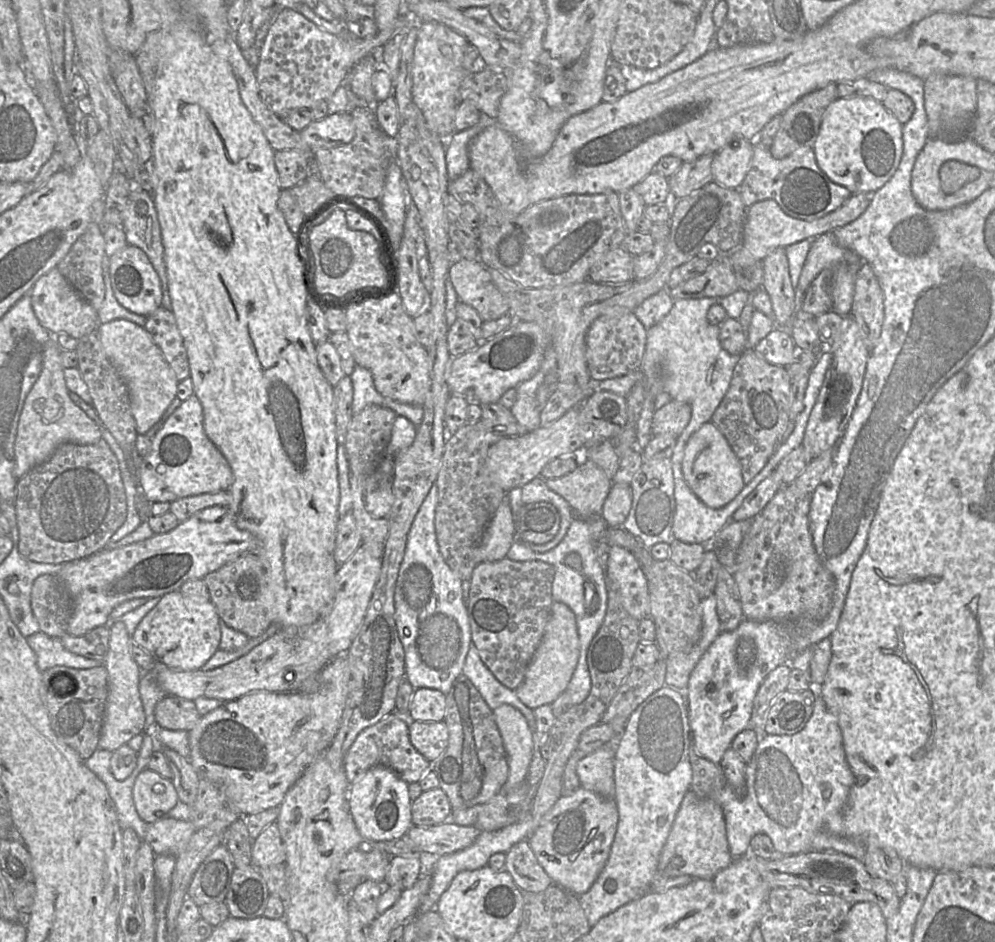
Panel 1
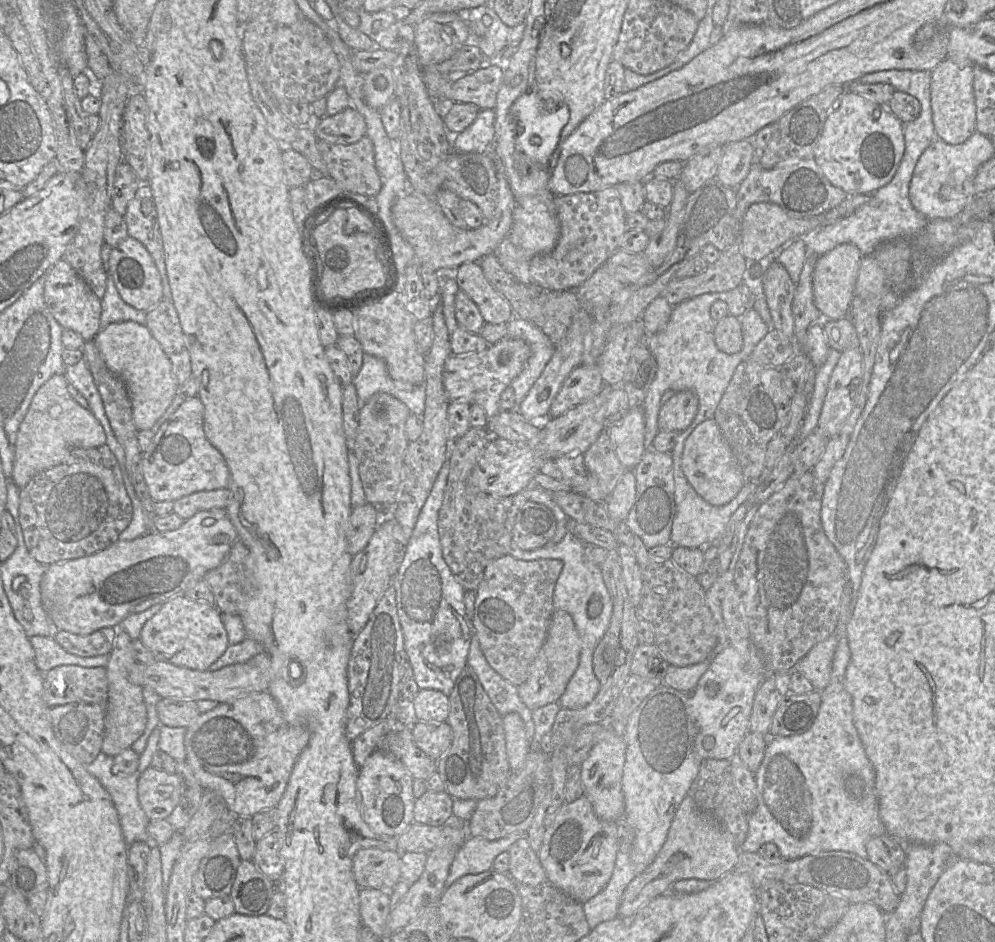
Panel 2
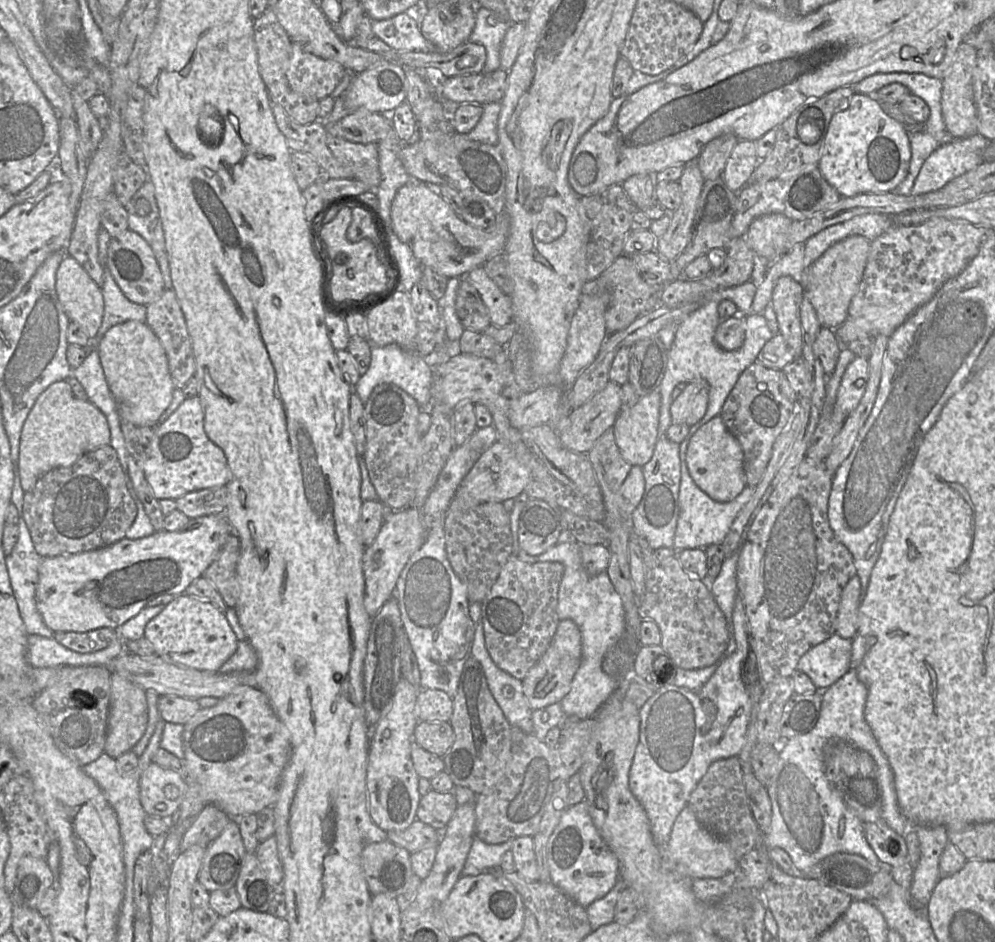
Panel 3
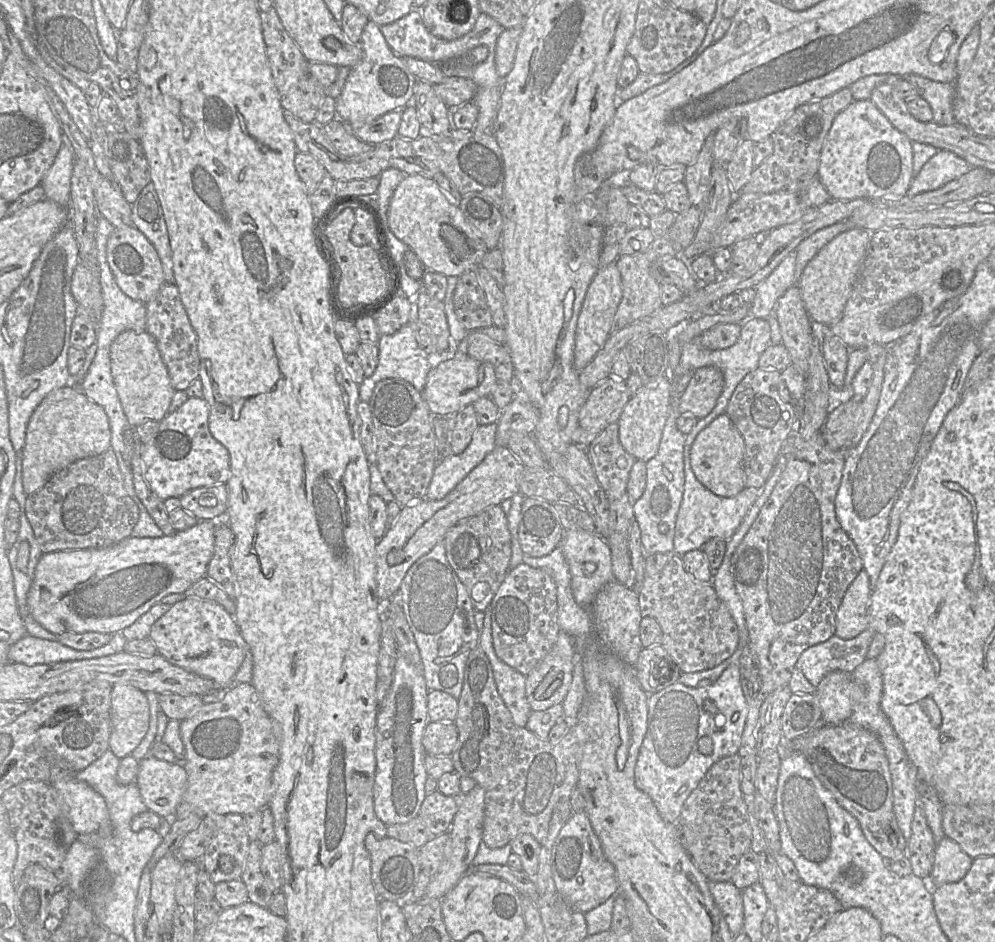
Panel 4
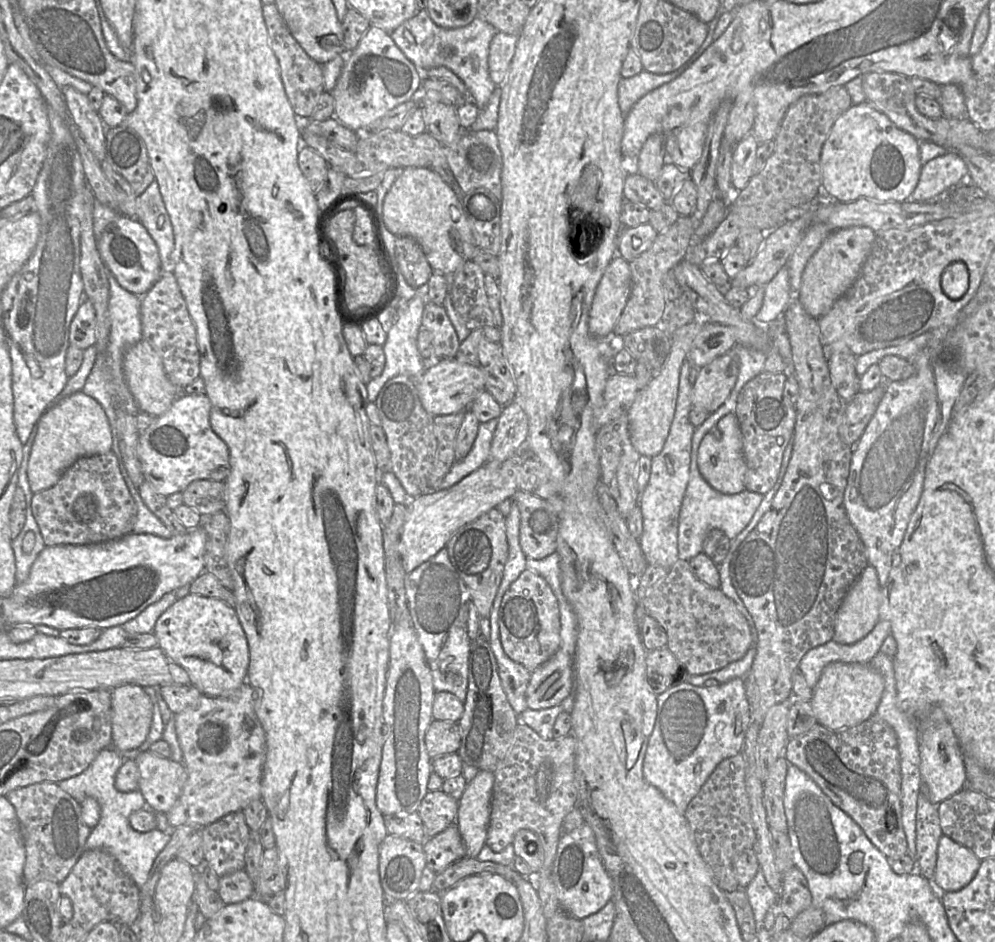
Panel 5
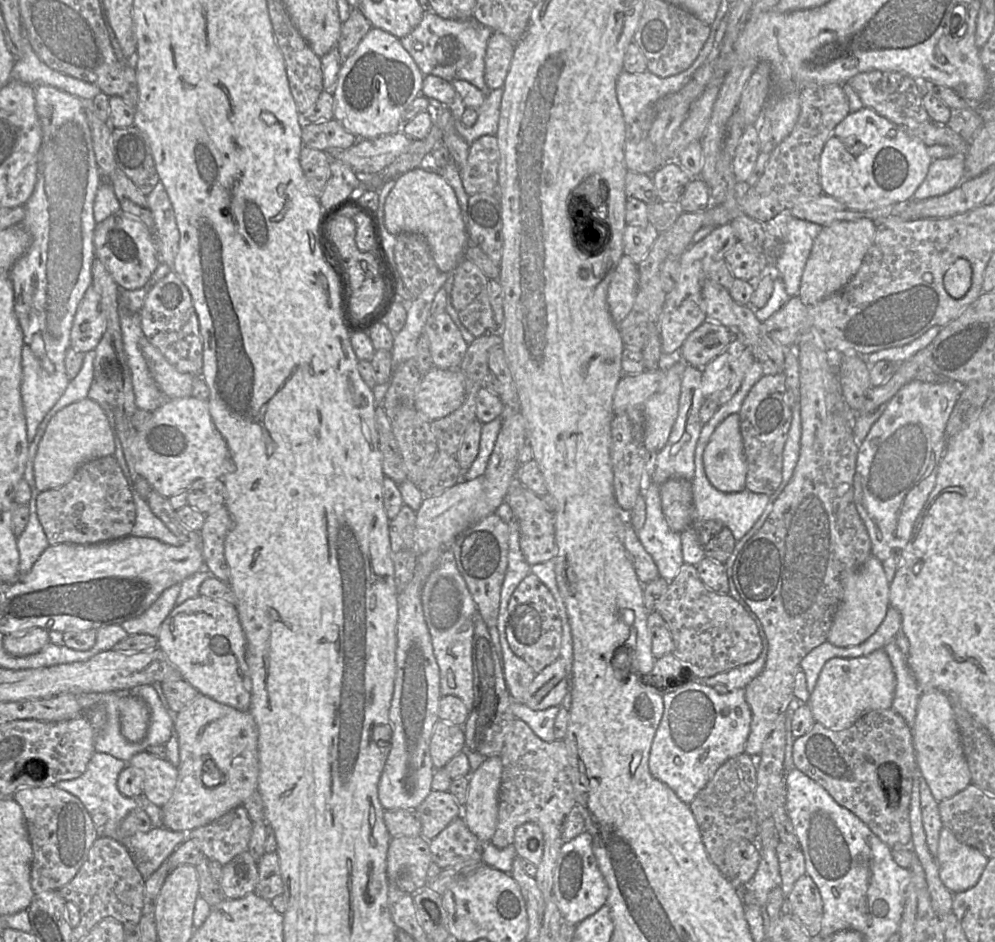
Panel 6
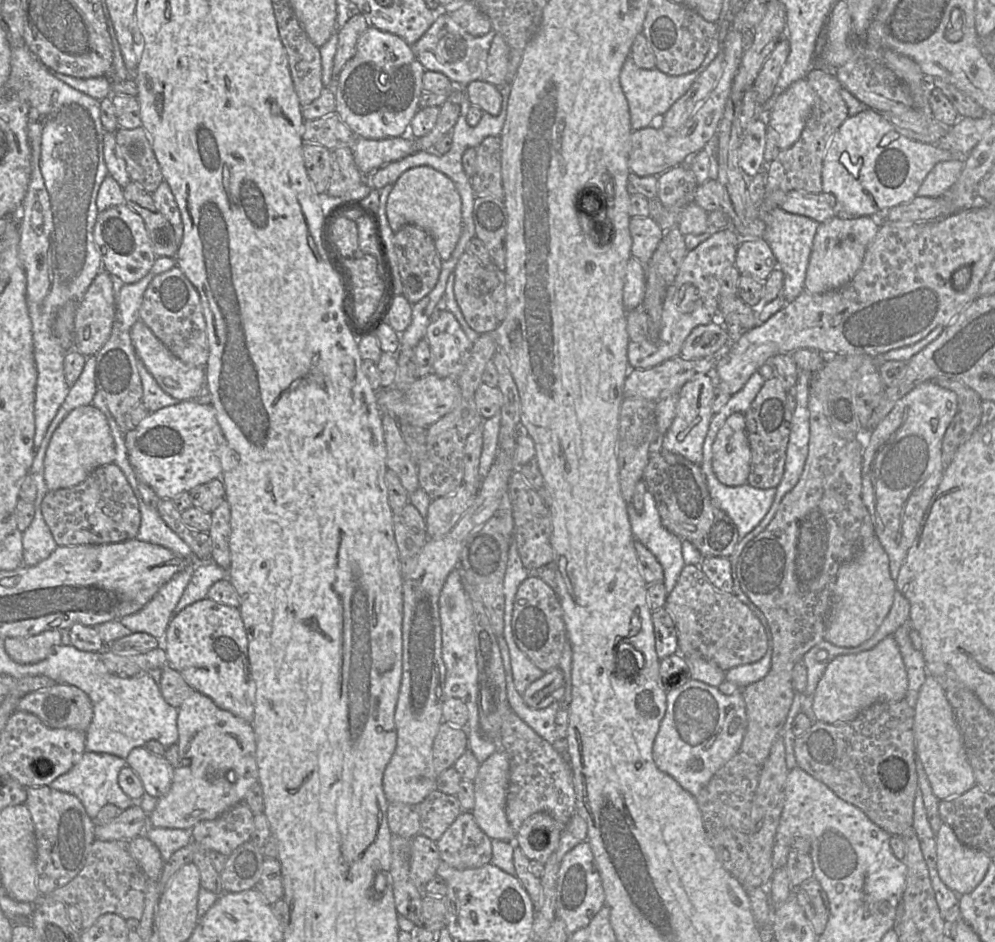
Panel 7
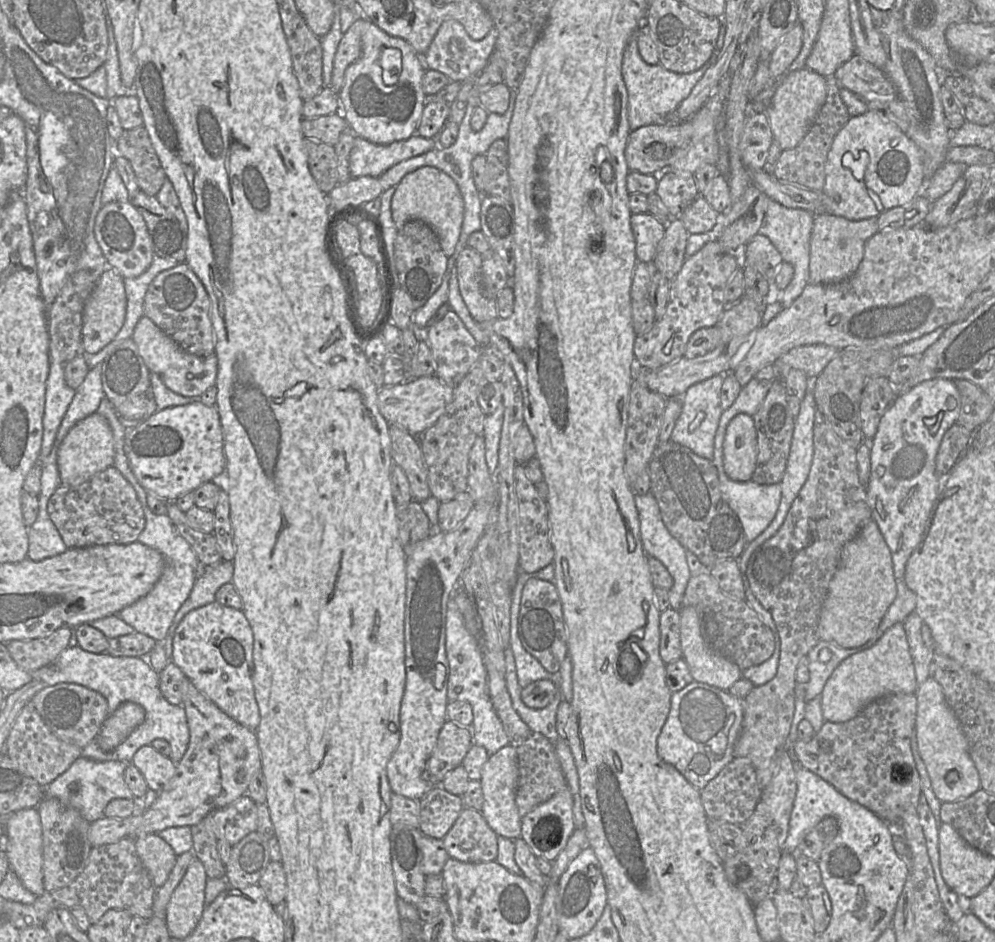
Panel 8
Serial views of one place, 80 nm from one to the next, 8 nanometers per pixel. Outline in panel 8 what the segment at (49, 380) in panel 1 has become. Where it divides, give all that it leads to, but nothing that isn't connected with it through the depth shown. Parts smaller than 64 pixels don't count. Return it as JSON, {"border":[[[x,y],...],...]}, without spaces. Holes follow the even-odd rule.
{"border":[[[99,412],[78,421],[57,449],[57,467],[61,485],[78,486],[95,474],[113,466],[114,437],[107,419]]]}

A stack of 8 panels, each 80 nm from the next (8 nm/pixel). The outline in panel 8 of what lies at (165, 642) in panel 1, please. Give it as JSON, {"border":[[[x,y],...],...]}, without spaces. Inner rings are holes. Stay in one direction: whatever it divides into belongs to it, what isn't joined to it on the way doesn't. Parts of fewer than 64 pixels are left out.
{"border":[[[214,601],[190,611],[175,630],[170,661],[178,666],[192,684],[239,724],[253,730],[260,723],[259,707],[253,686],[253,632],[242,610]]]}

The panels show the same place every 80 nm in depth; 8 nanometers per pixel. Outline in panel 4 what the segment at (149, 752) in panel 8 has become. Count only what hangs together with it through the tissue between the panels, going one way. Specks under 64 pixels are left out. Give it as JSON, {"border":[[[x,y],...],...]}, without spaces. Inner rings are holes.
{"border":[[[148,755],[139,763],[136,783],[144,804],[162,819],[171,819],[171,824],[186,790],[186,781],[181,762],[169,763]]]}

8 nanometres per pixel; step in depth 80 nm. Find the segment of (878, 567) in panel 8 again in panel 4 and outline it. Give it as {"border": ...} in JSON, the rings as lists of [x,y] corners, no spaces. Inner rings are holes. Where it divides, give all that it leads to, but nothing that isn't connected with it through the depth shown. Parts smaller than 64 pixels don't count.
{"border":[[[859,572],[847,589],[836,614],[835,635],[849,640],[869,627],[872,588],[867,572]]]}

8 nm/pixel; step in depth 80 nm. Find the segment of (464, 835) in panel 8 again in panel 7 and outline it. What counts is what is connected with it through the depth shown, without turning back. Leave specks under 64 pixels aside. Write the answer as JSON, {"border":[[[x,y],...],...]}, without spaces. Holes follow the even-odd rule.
{"border":[[[462,811],[436,844],[441,860],[456,869],[478,868],[491,861],[492,839],[481,830],[471,811]]]}

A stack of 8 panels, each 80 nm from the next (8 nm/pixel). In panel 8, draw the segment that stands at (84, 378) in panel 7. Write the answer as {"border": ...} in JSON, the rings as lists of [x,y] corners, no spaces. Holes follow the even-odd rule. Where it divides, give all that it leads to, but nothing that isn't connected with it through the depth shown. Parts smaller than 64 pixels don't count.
{"border":[[[101,365],[90,368],[61,422],[53,446],[59,447],[69,430],[80,420],[98,412],[105,398],[101,380]]]}

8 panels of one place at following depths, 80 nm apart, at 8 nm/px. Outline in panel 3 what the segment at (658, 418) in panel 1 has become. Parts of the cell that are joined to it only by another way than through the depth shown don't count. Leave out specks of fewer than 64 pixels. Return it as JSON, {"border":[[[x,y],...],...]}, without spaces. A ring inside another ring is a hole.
{"border":[[[704,379],[688,382],[682,393],[672,401],[670,415],[672,424],[693,426],[705,415],[709,400],[709,384]]]}

